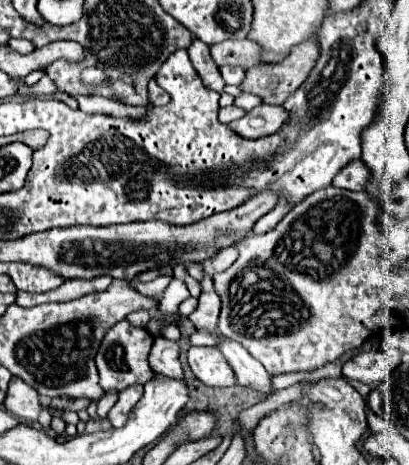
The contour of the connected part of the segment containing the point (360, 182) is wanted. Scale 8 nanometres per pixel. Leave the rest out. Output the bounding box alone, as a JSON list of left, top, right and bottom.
[332,159,370,191]

